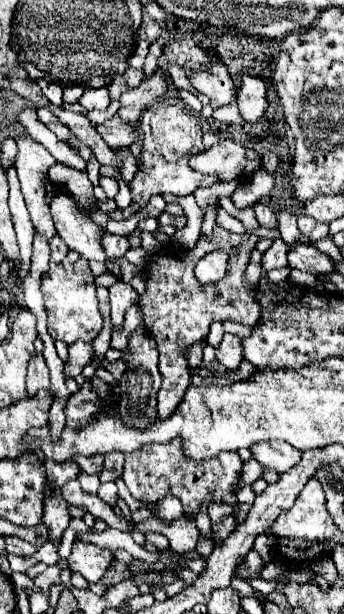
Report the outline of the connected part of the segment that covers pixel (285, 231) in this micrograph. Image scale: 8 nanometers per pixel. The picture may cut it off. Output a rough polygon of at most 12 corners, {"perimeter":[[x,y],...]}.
{"perimeter":[[289,211],[277,213],[283,241],[297,243],[301,231],[297,217]]}

